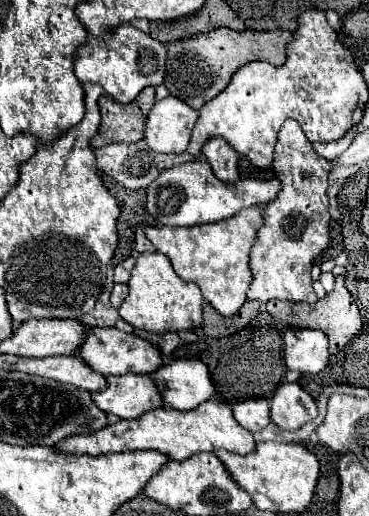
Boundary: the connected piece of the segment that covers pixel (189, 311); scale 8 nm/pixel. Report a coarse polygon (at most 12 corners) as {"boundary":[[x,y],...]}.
{"boundary":[[139,254],[119,316],[151,334],[201,324],[203,296]]}

